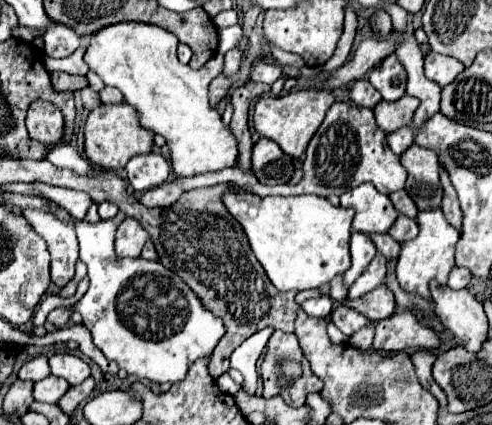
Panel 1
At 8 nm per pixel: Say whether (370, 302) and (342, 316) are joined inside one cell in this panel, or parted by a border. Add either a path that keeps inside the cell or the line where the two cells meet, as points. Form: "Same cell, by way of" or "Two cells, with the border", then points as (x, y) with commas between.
Two cells, with the border (342, 304), (362, 313), (370, 319), (370, 322)

